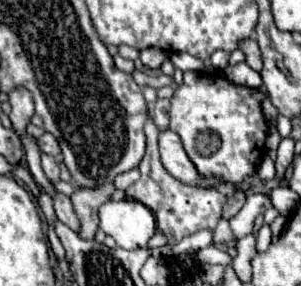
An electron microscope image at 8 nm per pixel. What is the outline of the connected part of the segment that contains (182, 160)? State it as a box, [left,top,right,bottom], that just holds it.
[158,129,222,187]

